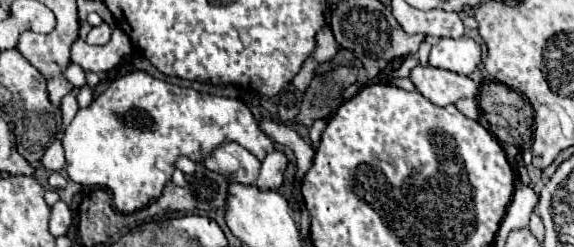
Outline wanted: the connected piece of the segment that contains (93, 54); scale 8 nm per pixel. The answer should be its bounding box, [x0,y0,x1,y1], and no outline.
[70,28,132,74]

